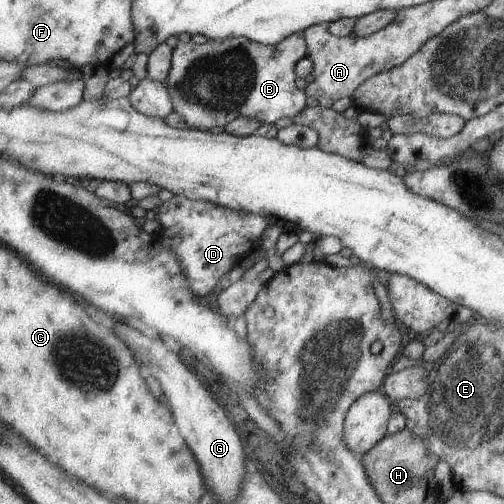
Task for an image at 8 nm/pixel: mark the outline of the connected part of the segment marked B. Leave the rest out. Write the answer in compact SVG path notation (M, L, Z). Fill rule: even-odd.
M302 33L292 34L290 37L287 37L285 40L282 40L276 45L262 45L253 41L248 40L248 38L228 38L225 40L214 40L208 41L204 45L194 44L190 41L188 43L180 42L175 48L173 48L173 56L171 63L171 70L169 73L168 81L166 82L168 93L170 94L170 99L173 105L173 111L175 111L185 122L188 128L199 129L202 131L208 131L211 128L225 128L230 122L236 121L238 118L245 117L250 118L256 121L259 121L262 125L270 125L275 123L277 120L283 118L296 117L296 114L302 112L306 108L306 100L309 100L309 97L305 94L304 91L299 90L296 87L296 74L294 72L297 63L307 57L307 45Z

